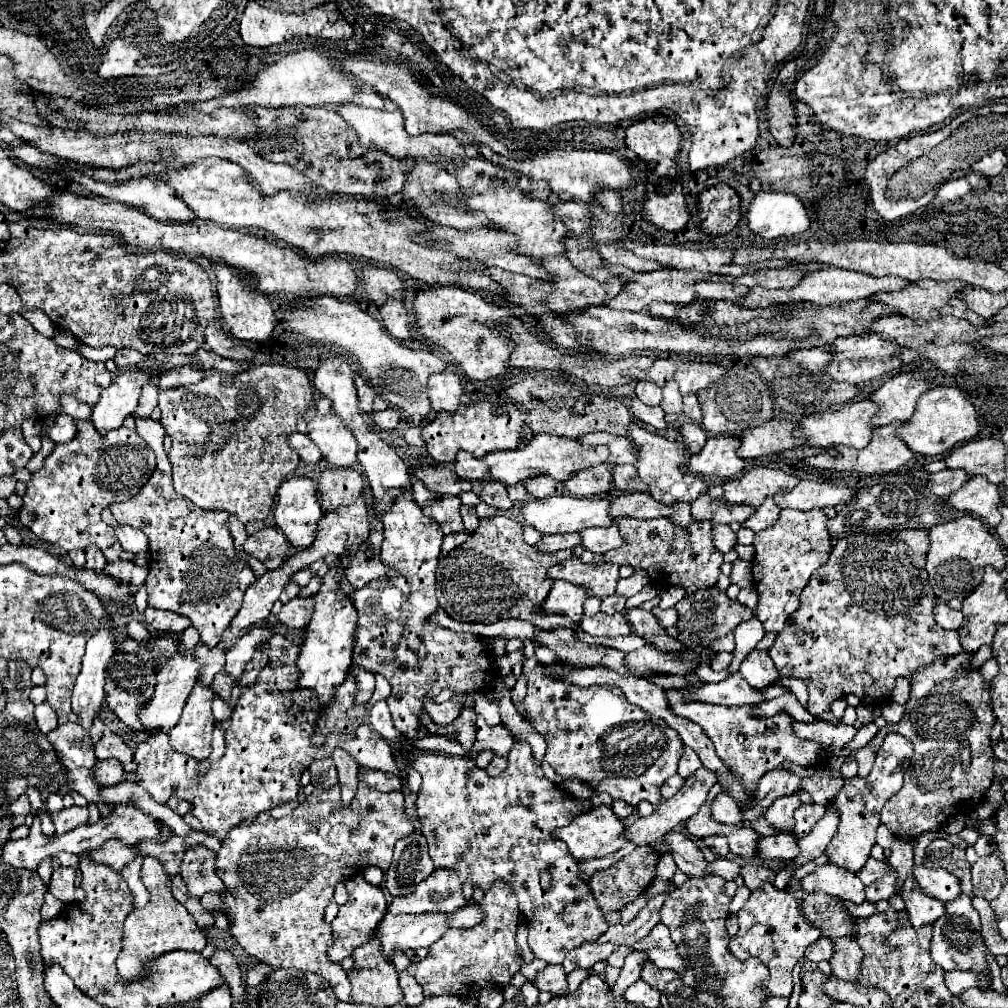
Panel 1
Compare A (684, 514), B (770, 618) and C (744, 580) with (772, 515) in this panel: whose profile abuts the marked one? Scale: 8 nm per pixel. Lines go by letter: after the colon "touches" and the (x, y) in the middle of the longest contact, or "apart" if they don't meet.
A: apart
B: touches (770, 525)
C: apart

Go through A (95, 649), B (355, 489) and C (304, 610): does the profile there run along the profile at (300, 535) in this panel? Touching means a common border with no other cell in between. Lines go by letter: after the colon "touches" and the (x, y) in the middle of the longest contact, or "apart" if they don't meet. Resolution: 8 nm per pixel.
A: apart
B: touches (318, 497)
C: apart

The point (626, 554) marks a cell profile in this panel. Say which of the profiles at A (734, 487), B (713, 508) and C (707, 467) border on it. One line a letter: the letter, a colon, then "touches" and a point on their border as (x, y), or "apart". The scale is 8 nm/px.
A: apart
B: touches (704, 519)
C: apart

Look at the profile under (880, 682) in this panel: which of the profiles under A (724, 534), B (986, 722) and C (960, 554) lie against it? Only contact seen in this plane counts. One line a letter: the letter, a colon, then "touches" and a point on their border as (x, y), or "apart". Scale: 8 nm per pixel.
A: apart
B: touches (933, 661)
C: touches (927, 570)

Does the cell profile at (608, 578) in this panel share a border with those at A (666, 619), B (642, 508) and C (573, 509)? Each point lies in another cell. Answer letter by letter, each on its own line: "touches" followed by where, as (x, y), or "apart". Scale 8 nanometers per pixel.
A: apart
B: apart
C: apart

